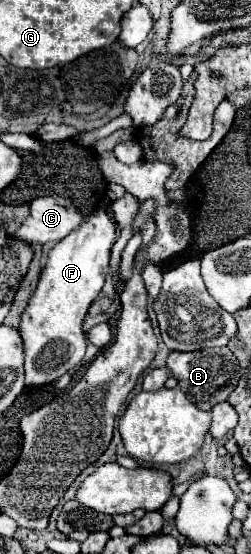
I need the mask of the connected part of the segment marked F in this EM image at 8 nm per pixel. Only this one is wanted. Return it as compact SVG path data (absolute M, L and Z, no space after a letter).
M96 208L82 228L74 230L50 250L48 262L42 268L38 286L22 312L18 328L24 344L26 386L48 386L82 362L86 352L86 334L82 328L84 316L104 286L114 236L116 228L110 216Z

